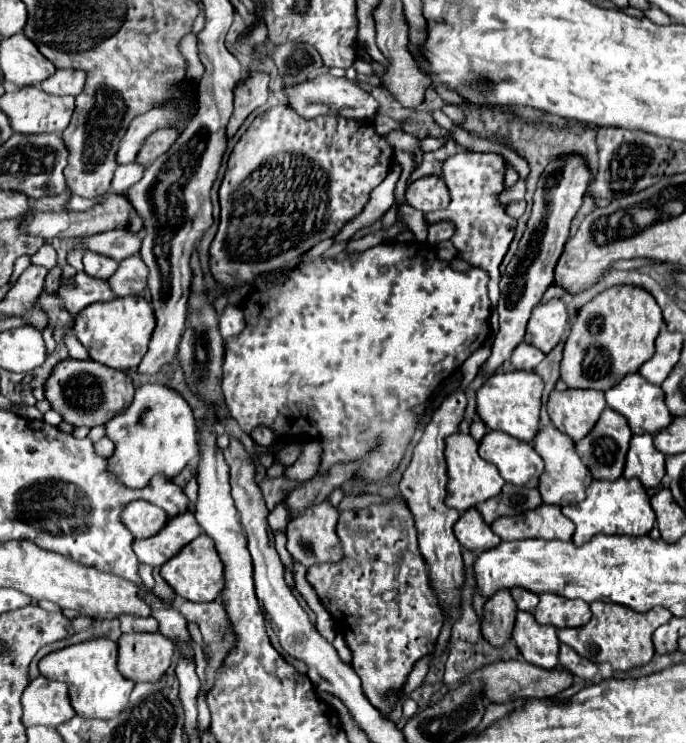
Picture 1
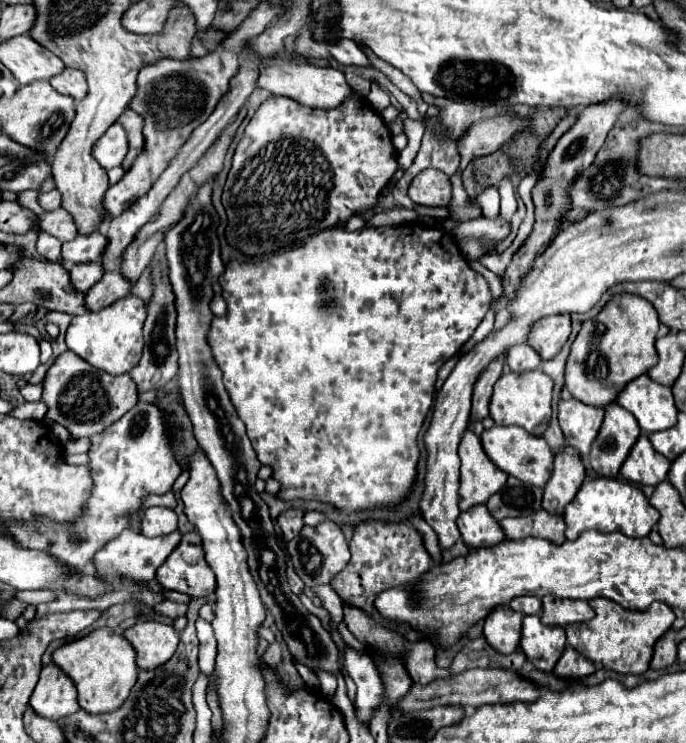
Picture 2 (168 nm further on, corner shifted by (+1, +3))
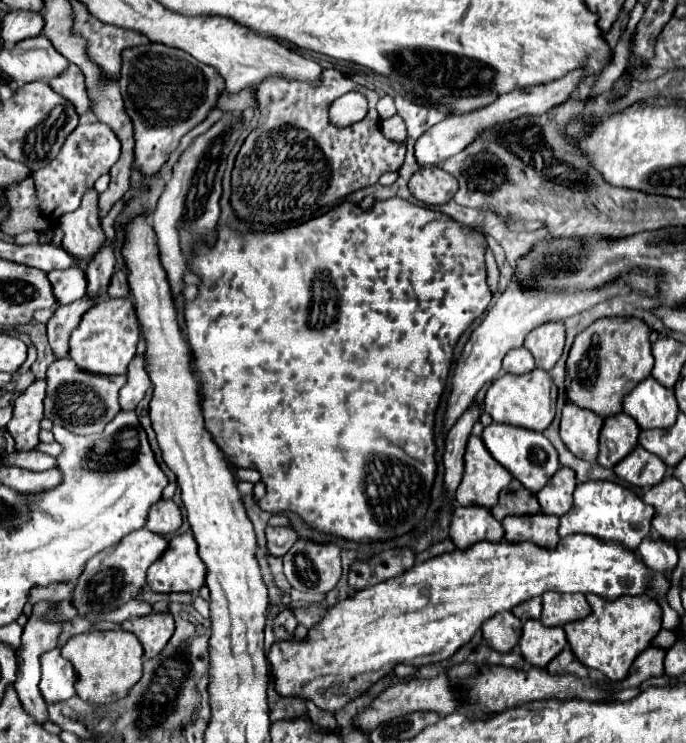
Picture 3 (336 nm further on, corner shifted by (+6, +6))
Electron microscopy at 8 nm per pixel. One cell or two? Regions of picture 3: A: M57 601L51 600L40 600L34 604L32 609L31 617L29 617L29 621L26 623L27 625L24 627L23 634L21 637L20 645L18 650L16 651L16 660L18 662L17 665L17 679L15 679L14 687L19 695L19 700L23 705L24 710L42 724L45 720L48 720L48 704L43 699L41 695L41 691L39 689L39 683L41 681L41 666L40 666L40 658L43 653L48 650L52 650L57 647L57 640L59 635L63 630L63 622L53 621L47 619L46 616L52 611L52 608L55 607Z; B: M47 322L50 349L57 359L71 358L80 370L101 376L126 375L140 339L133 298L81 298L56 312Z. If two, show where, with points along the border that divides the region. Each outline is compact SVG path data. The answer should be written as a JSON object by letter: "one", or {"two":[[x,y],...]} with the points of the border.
{"A":"one","B":{"two":[[98,299],[80,318],[71,331],[68,343],[68,356]]}}

